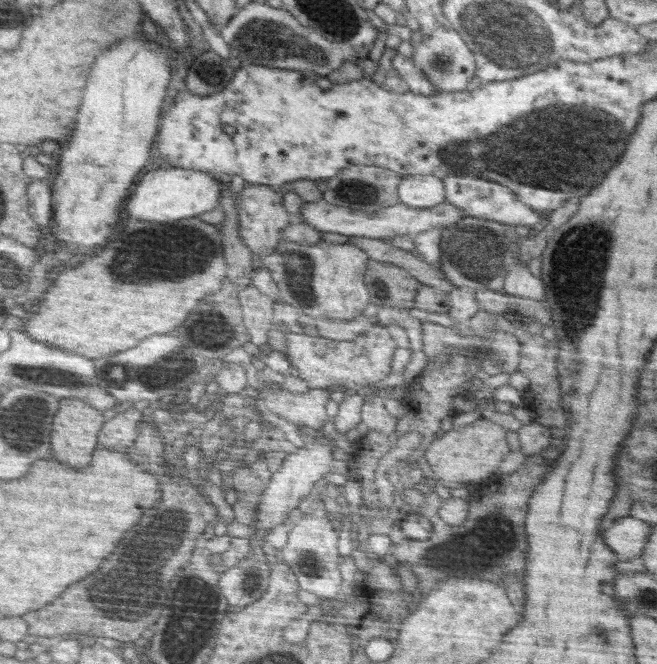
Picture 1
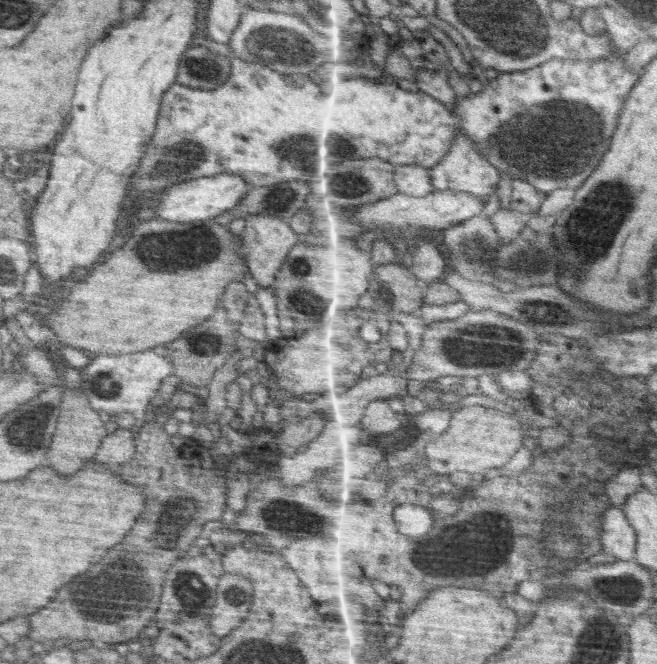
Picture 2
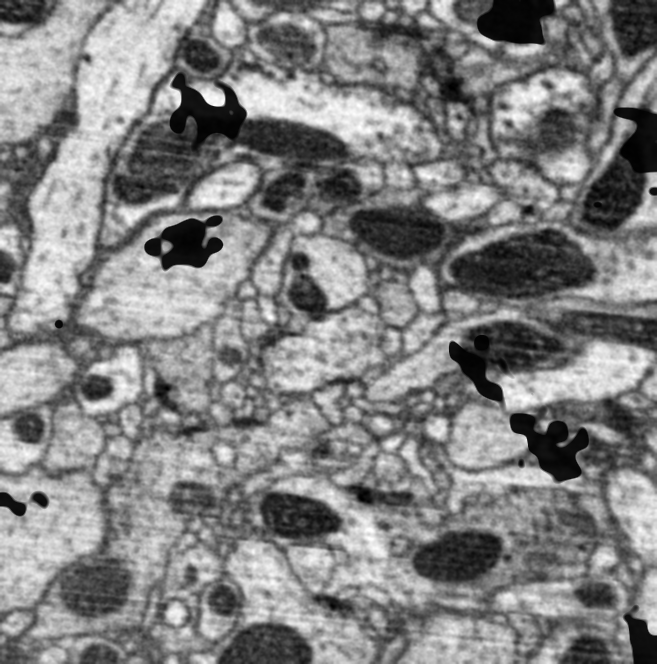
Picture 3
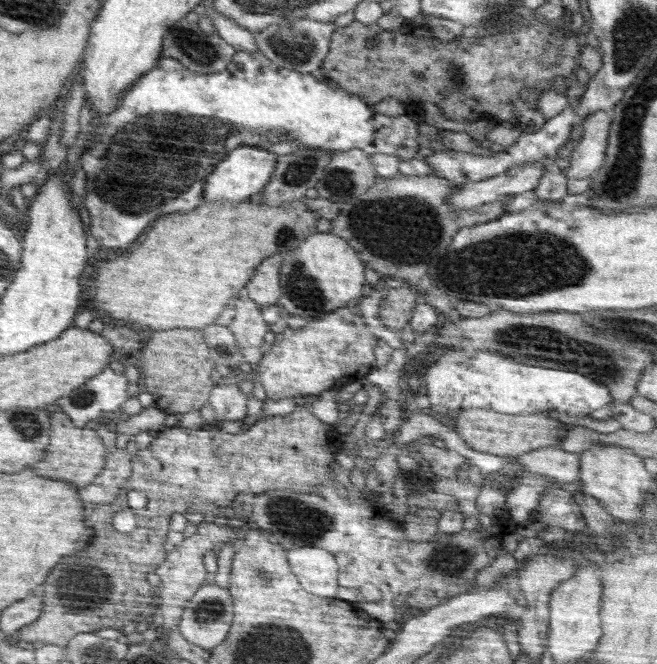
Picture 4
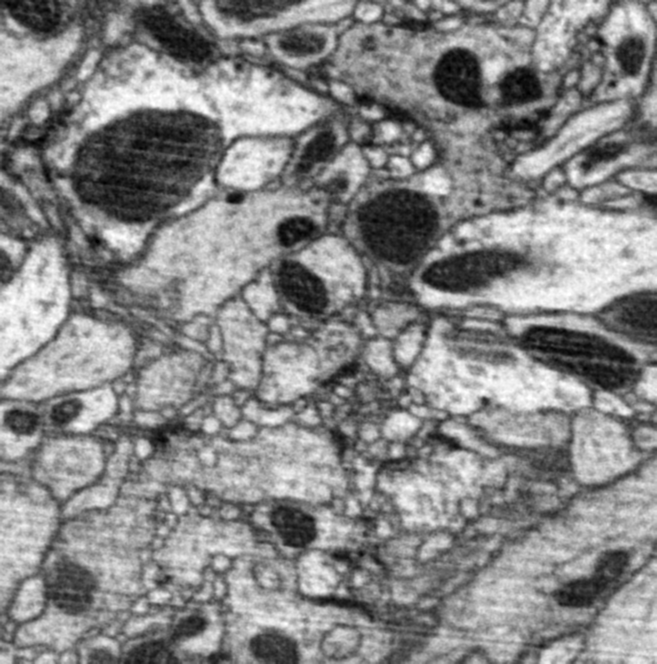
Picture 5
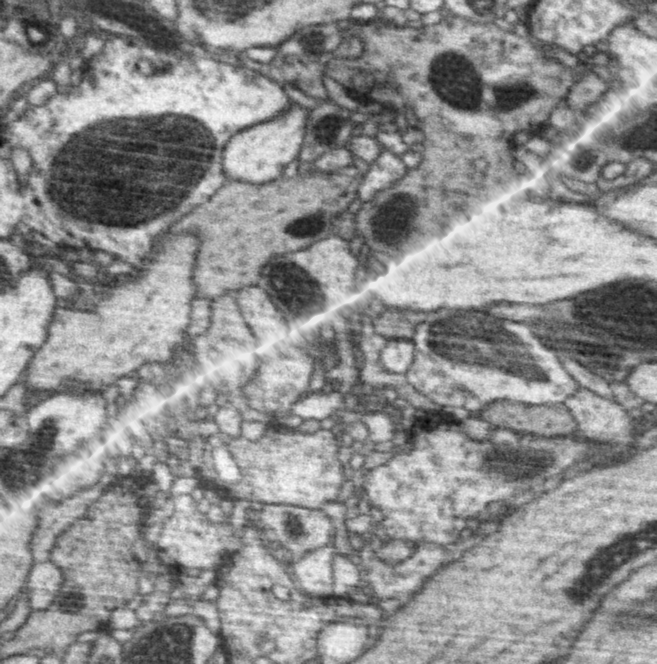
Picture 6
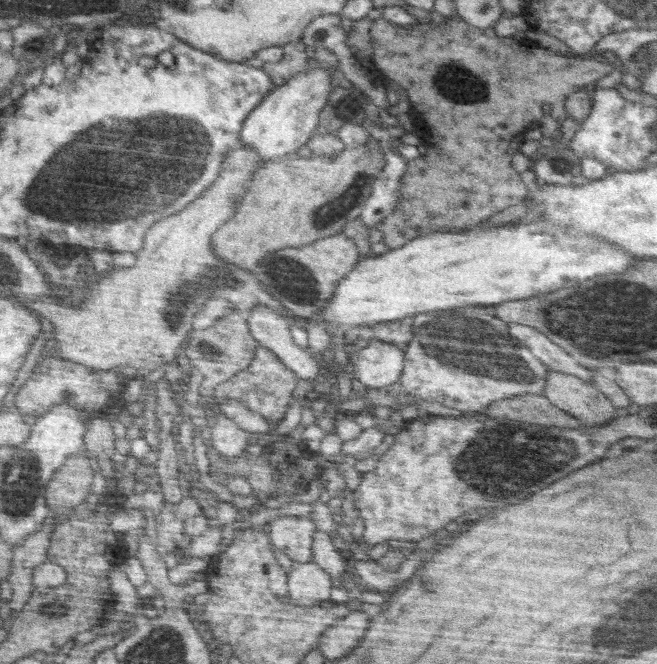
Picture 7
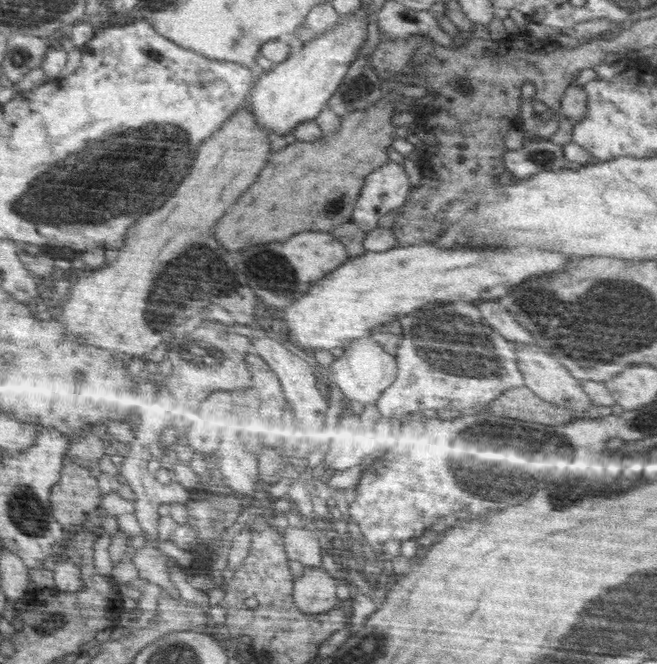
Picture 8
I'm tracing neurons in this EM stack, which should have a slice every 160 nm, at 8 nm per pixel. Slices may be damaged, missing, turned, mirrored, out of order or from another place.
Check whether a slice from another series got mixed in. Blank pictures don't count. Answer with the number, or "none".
none

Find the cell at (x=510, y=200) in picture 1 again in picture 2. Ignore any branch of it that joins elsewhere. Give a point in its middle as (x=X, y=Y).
(x=465, y=169)

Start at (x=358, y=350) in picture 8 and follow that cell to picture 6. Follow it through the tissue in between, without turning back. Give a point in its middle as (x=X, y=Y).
(x=397, y=356)

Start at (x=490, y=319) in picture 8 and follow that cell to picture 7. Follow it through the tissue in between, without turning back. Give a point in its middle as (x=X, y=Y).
(x=554, y=357)

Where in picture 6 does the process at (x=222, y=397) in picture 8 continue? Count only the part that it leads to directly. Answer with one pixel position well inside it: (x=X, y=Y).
(x=285, y=373)

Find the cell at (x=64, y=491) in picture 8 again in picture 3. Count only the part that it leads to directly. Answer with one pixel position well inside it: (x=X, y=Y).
(x=77, y=441)

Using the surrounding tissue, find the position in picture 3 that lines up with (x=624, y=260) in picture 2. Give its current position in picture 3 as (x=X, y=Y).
(x=624, y=265)

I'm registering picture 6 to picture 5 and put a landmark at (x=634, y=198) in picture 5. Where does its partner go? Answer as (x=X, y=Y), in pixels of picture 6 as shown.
(x=637, y=196)

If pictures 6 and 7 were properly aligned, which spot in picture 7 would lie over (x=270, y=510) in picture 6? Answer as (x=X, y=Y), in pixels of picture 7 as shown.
(x=267, y=512)

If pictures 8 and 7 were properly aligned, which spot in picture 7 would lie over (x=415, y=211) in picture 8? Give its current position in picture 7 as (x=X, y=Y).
(x=423, y=210)

